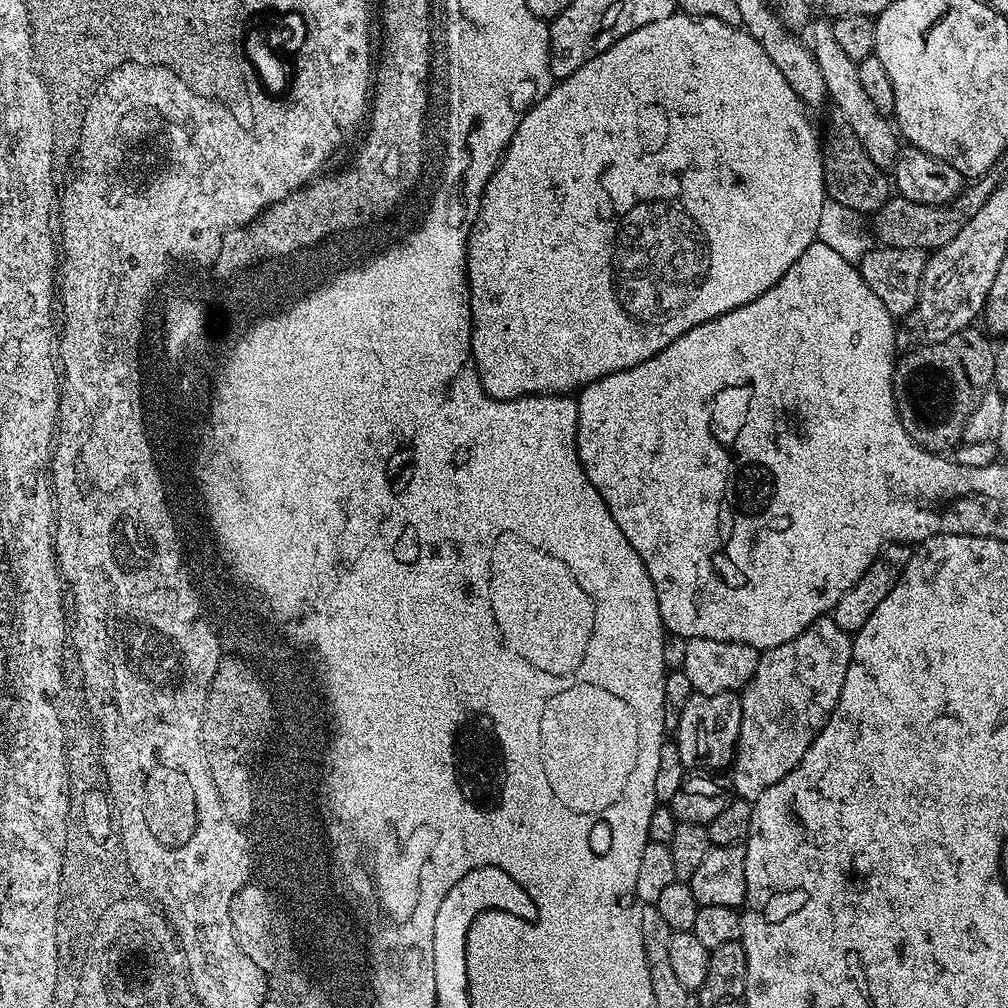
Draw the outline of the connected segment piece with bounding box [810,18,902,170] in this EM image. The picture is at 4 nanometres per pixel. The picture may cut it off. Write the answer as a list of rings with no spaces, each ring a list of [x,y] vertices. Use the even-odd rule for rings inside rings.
[[[824,18],[813,19],[810,24],[811,32],[810,47],[818,62],[818,70],[822,70],[822,82],[826,82],[828,100],[835,108],[842,110],[842,115],[846,117],[846,122],[850,122],[858,142],[862,142],[862,150],[870,154],[870,162],[874,162],[874,166],[878,166],[881,170],[891,169],[902,147],[894,131],[893,121],[889,117],[878,114],[878,110],[874,110],[874,105],[867,97],[866,90],[862,90],[860,79],[858,79],[857,61],[852,60],[842,51],[842,46],[834,38],[831,23]]]

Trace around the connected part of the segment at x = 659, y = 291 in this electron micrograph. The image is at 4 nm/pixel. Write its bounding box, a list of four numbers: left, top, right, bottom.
[466,14,826,400]

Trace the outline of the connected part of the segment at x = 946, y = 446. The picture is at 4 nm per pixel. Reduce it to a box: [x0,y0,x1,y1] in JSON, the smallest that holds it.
[892,327,994,453]

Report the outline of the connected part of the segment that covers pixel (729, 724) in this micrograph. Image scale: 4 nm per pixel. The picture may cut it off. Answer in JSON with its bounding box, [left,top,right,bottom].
[674,692,742,770]

